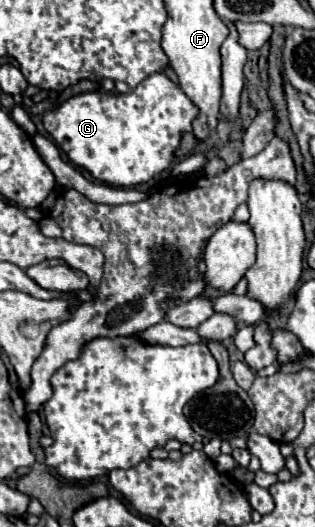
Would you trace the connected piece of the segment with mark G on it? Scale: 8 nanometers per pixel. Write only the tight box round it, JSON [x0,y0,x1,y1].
[42,72,198,188]

